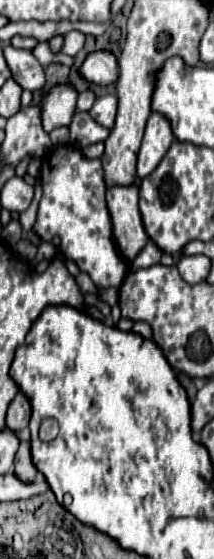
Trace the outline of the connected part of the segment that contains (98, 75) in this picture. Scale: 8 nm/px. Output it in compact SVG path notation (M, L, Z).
M96 51L86 57L80 67L82 77L98 85L110 85L118 79L118 61L108 51Z

